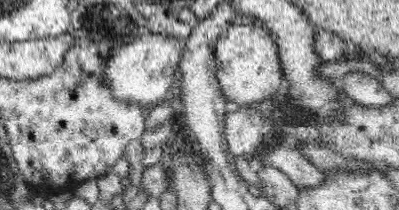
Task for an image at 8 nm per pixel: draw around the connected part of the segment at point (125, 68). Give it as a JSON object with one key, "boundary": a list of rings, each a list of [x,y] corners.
{"boundary":[[[151,33],[133,42],[113,47],[105,60],[103,82],[113,94],[113,98],[149,109],[168,98],[174,73],[181,61],[184,43],[166,34]]]}

